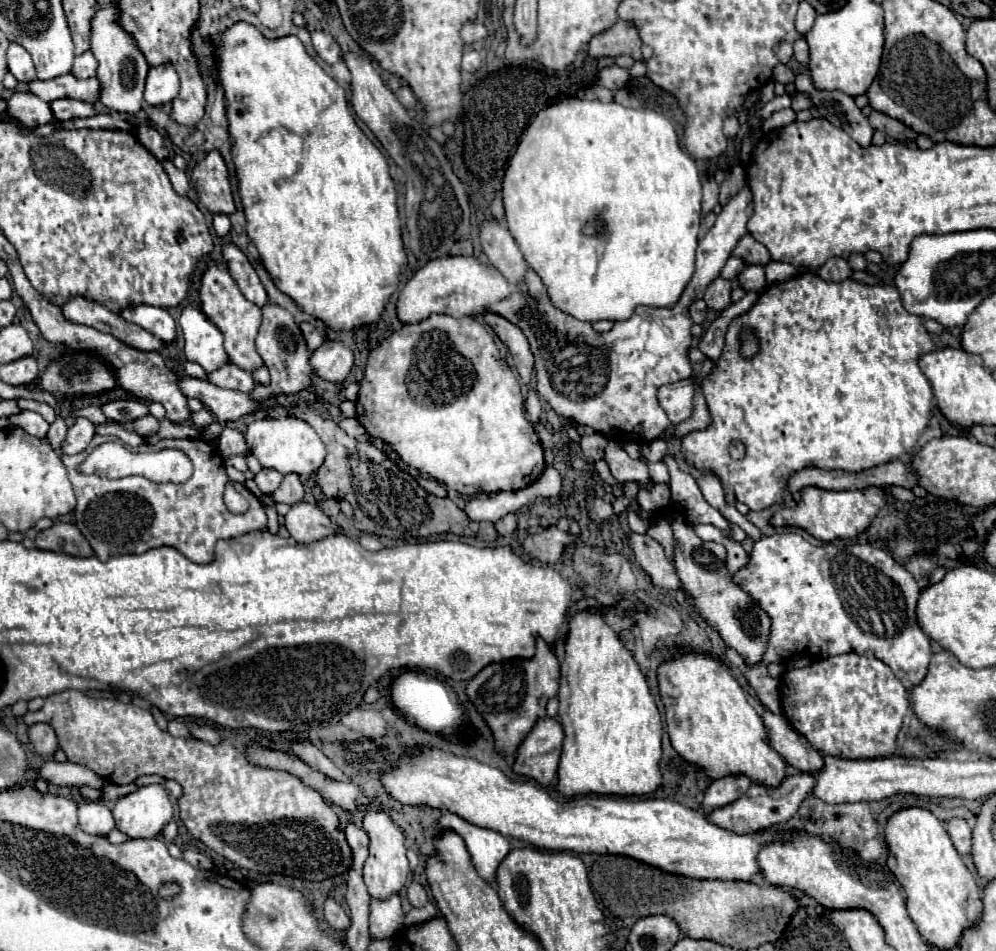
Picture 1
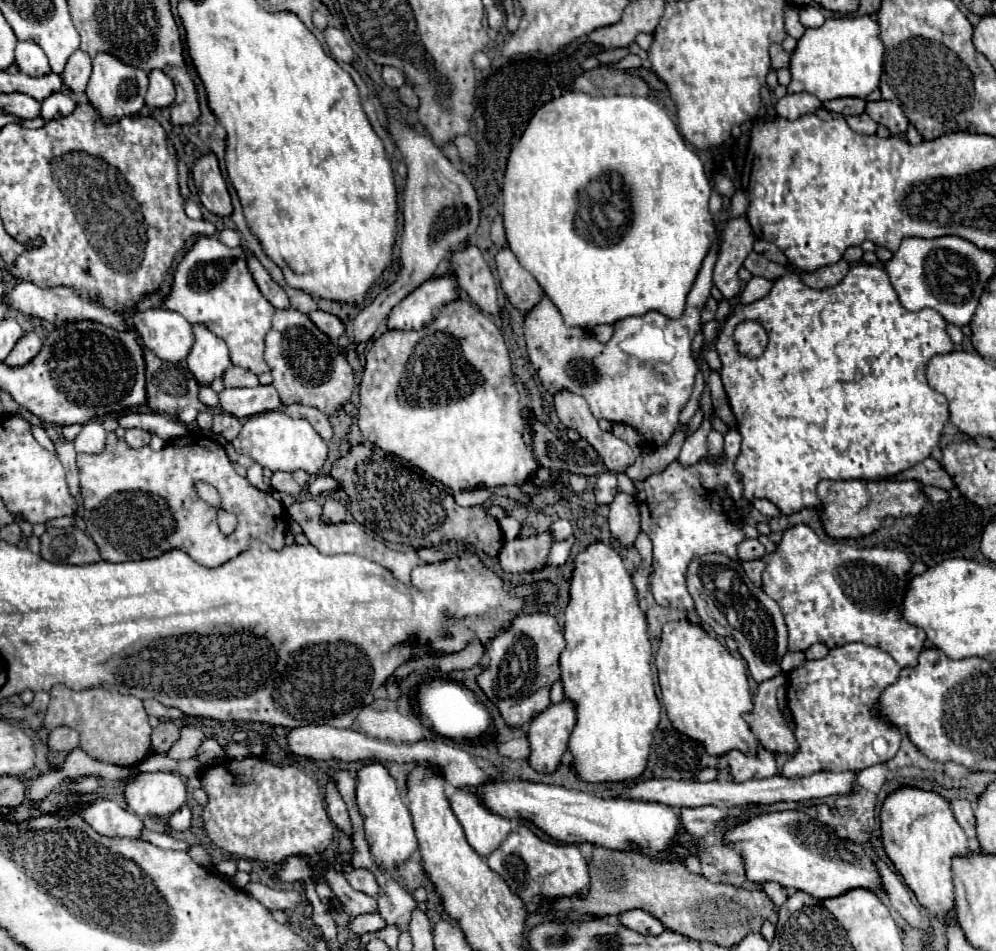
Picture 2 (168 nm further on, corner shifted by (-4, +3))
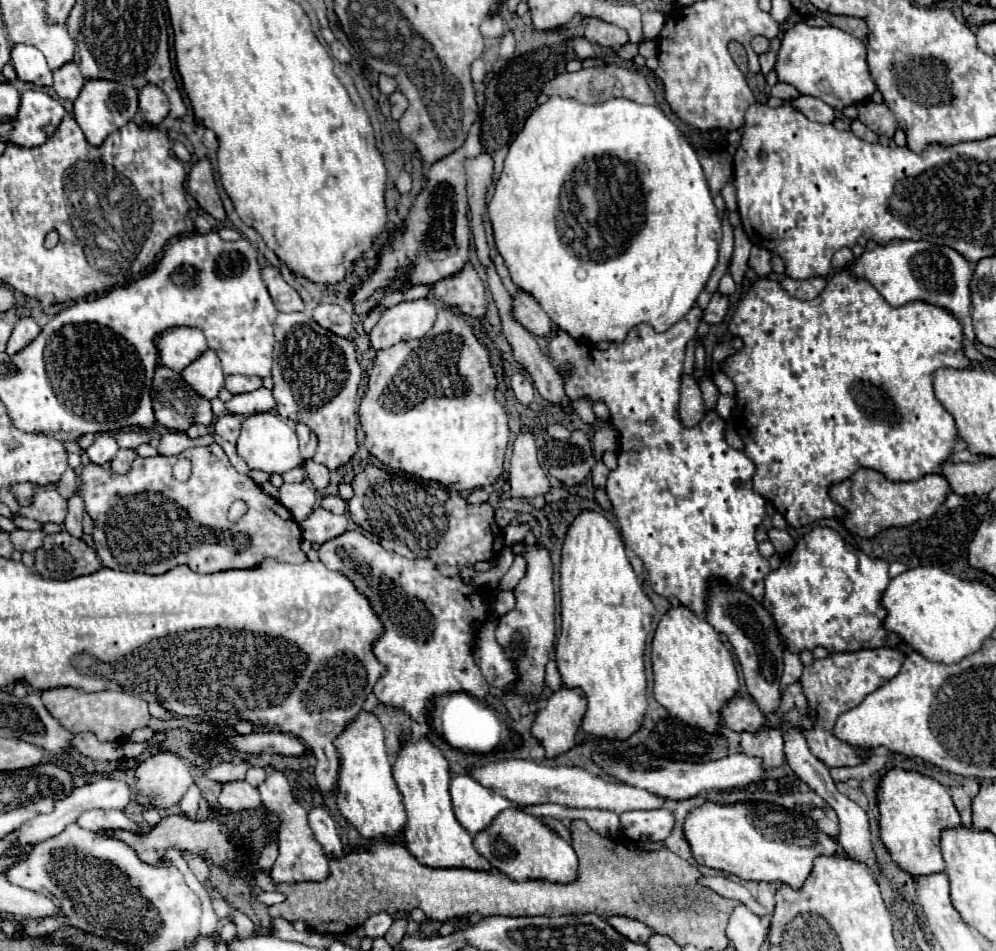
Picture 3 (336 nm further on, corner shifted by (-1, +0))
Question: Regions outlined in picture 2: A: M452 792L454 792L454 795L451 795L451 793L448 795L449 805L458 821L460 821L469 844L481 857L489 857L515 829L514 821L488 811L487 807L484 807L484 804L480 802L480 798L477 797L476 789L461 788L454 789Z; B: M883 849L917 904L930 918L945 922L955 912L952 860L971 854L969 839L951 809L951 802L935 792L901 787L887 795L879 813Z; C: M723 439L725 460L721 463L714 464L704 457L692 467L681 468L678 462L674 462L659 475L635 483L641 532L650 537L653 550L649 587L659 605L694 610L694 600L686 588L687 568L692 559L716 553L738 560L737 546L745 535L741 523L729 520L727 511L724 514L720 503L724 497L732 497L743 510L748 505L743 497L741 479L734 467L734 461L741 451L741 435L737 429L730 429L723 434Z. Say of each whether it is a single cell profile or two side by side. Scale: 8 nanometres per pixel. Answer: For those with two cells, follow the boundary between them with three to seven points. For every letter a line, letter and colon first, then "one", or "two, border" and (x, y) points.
A: one
B: one
C: one

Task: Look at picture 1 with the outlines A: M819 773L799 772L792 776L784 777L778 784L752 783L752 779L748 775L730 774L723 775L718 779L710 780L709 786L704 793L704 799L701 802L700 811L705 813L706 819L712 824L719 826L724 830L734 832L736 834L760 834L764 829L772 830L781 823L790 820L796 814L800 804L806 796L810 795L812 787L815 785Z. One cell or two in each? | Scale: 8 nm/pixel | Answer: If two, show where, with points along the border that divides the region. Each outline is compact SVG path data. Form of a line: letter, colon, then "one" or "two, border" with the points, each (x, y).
A: two, border (753, 783), (736, 799), (705, 813)

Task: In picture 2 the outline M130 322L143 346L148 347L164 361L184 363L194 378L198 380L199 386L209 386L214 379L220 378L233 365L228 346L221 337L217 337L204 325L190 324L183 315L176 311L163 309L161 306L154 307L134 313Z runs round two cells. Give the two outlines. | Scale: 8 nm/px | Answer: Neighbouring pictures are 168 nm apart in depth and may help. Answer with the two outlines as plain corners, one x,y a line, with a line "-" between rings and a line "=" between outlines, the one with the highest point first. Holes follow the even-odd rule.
160,307
138,311
130,318
143,346
171,363
184,363
192,344
192,324
176,313
=
192,324
192,332
194,344
186,356
184,365
198,380
199,386
209,386
233,365
230,352
225,341
209,331
206,326

